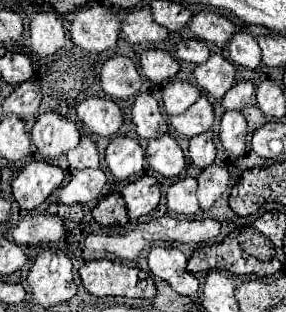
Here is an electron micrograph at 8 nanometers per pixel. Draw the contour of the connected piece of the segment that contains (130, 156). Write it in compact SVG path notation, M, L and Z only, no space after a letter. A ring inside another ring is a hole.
M116 137L106 147L106 165L120 181L144 175L144 149L136 139Z

